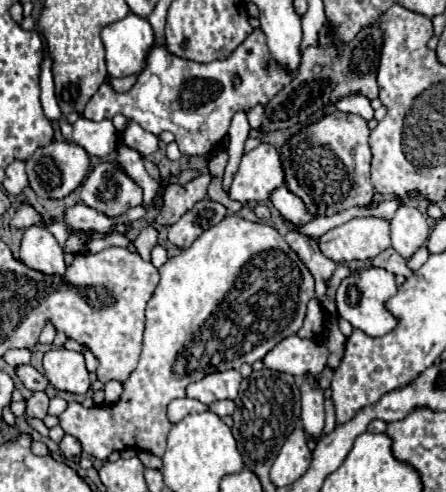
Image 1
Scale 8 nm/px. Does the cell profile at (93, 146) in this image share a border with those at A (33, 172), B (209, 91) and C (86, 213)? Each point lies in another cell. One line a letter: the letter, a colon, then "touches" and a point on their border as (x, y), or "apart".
A: touches (83, 149)
B: touches (92, 119)
C: apart

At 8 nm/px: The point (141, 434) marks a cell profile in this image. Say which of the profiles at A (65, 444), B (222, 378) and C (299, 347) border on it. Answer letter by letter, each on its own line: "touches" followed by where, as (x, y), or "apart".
A: touches (77, 441)
B: touches (206, 375)
C: touches (277, 343)

